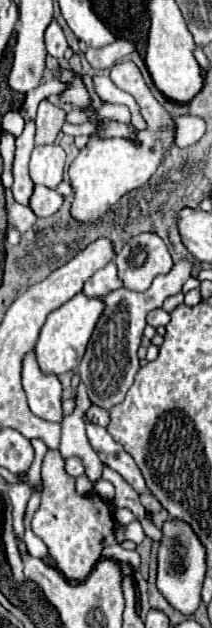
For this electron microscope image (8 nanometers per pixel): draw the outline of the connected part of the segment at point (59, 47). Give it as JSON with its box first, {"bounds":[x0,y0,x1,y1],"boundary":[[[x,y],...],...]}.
{"bounds":[44,20,68,58],"boundary":[[[52,20],[48,24],[46,34],[44,34],[44,42],[46,42],[46,50],[48,50],[50,56],[54,56],[54,58],[64,56],[68,44],[66,44],[66,36],[64,36],[64,32],[62,32],[62,28],[60,28],[60,24],[56,20]]]}

